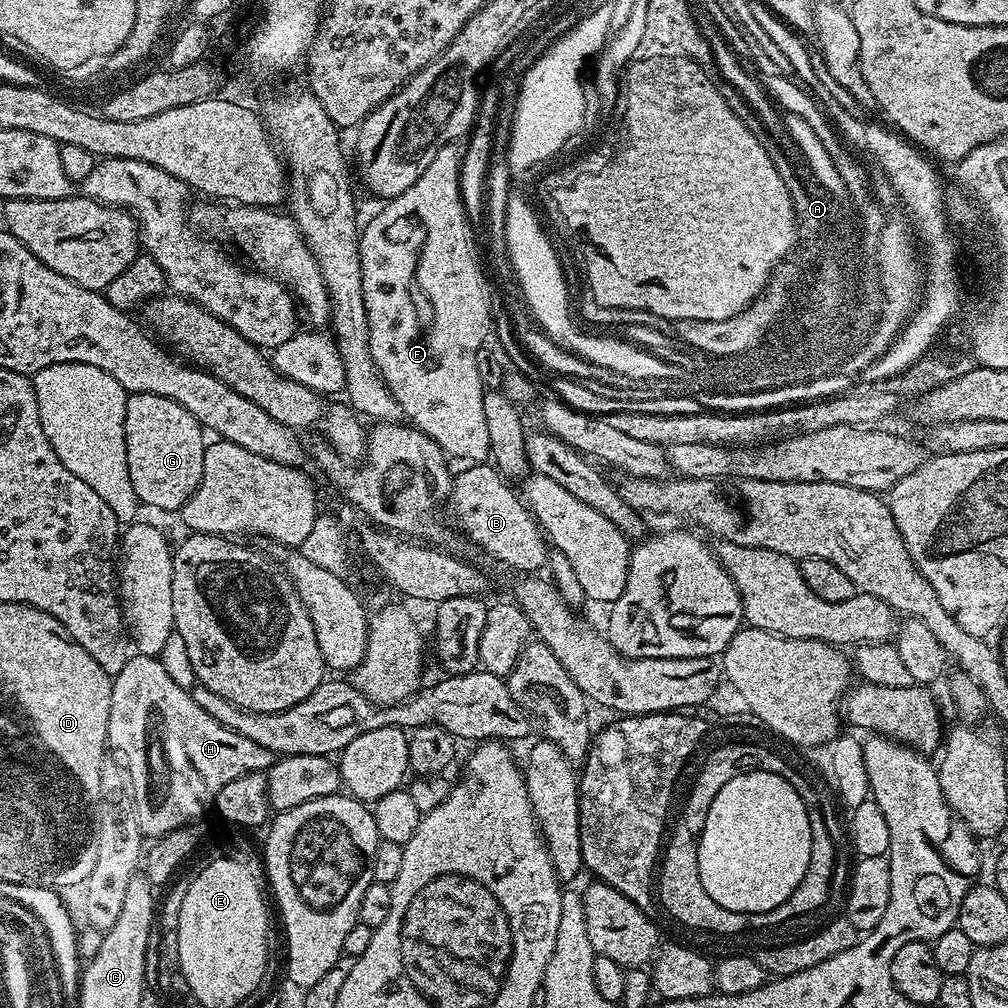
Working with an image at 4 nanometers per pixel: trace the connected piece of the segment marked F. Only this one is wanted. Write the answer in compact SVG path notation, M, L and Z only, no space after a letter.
M453 142L442 146L442 150L438 150L438 154L434 154L434 159L430 162L430 166L426 166L426 170L422 170L422 178L418 178L418 182L414 182L414 186L410 186L410 190L403 192L401 196L393 196L387 201L388 204L368 225L366 223L363 225L362 231L359 233L360 239L360 262L361 262L361 278L362 278L362 294L364 295L365 302L365 312L368 315L369 322L369 348L370 354L373 355L373 360L377 364L378 370L381 372L382 378L385 380L386 386L390 390L390 394L394 396L397 403L404 411L405 417L415 427L423 430L427 436L430 437L434 442L438 442L438 446L443 452L445 452L449 457L455 458L457 456L460 460L468 460L464 462L484 462L489 459L490 453L488 447L490 446L490 434L486 431L486 414L482 411L482 398L486 391L482 378L478 378L478 350L485 347L486 341L484 340L488 336L488 331L492 328L492 300L488 297L488 282L490 286L490 280L487 276L484 277L484 268L480 265L480 252L476 249L476 236L472 233L472 228L474 228L473 221L468 219L468 212L464 208L464 199L460 193L460 167L462 166L462 158L464 153L462 151L461 145L459 143Z

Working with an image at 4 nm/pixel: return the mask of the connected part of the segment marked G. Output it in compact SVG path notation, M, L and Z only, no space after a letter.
M131 393L126 402L126 418L124 419L124 437L126 438L126 466L130 470L130 482L134 486L134 494L140 499L145 509L157 508L160 512L179 513L180 509L199 486L202 478L202 462L206 447L205 429L178 402L170 398L162 398L158 394Z

